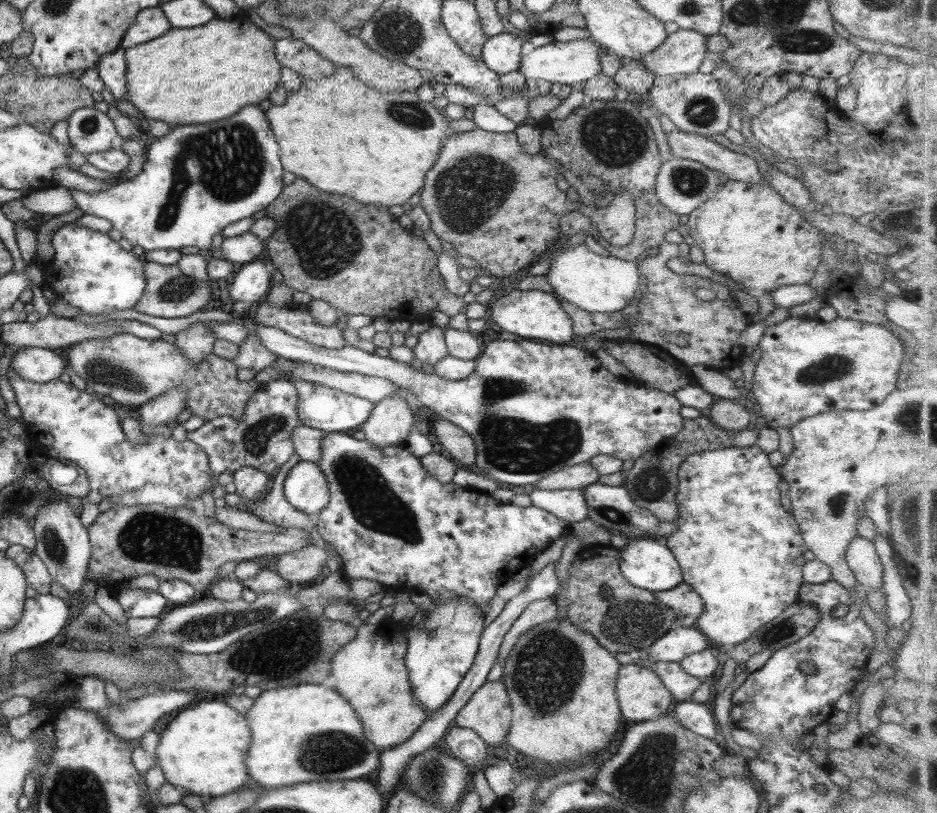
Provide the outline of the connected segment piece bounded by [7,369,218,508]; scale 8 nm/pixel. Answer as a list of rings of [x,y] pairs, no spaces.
[[[10,369],[7,378],[22,411],[22,420],[34,451],[46,458],[69,461],[83,468],[90,484],[85,498],[90,502],[98,504],[102,499],[110,499],[112,505],[163,504],[172,508],[188,507],[190,500],[200,498],[204,489],[212,492],[211,485],[217,483],[218,476],[210,471],[208,455],[195,442],[188,439],[176,441],[172,436],[166,439],[160,432],[148,435],[143,442],[132,442],[122,430],[120,412],[116,407],[106,406],[100,397],[89,390],[78,390],[59,378],[44,384],[32,382]]]

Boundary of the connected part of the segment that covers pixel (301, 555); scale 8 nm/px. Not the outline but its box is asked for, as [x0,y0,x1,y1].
[270,544,329,587]

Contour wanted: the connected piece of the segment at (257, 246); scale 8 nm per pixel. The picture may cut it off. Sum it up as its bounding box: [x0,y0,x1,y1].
[217,231,266,267]

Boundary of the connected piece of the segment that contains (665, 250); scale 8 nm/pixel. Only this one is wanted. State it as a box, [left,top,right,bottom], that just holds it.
[628,241,751,372]

